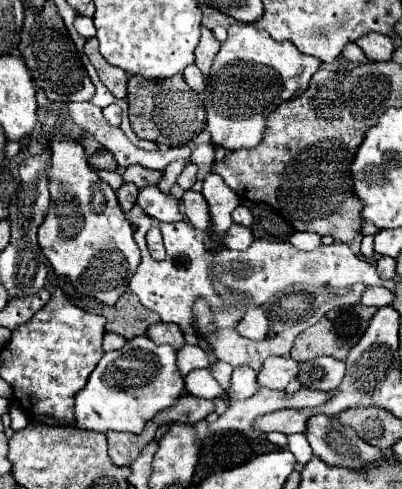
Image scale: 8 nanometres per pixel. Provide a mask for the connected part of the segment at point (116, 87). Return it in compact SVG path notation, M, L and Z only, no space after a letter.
M92 37L92 39L86 41L84 53L88 55L90 63L92 63L94 69L98 71L98 77L100 77L100 81L108 87L108 91L110 91L114 97L118 97L118 99L126 99L126 93L128 93L128 89L126 89L126 87L128 87L128 75L126 75L122 69L112 67L112 65L108 65L108 63L104 61L104 57L102 57L100 51L98 51L98 39L96 39L96 37Z

